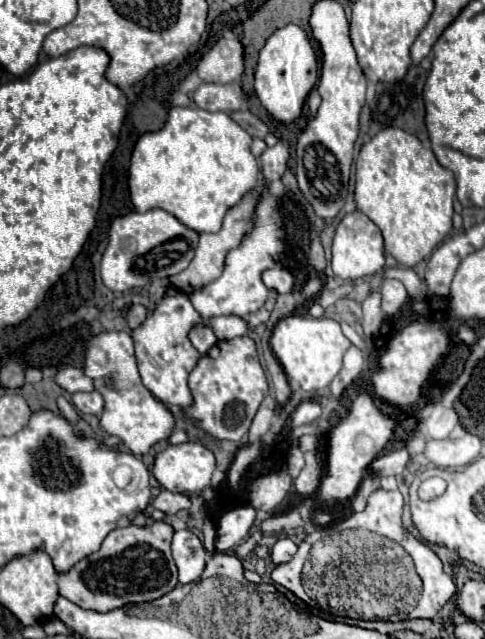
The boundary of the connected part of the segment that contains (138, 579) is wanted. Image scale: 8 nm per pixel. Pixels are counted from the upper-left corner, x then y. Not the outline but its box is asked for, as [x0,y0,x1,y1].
[57,522,177,612]

